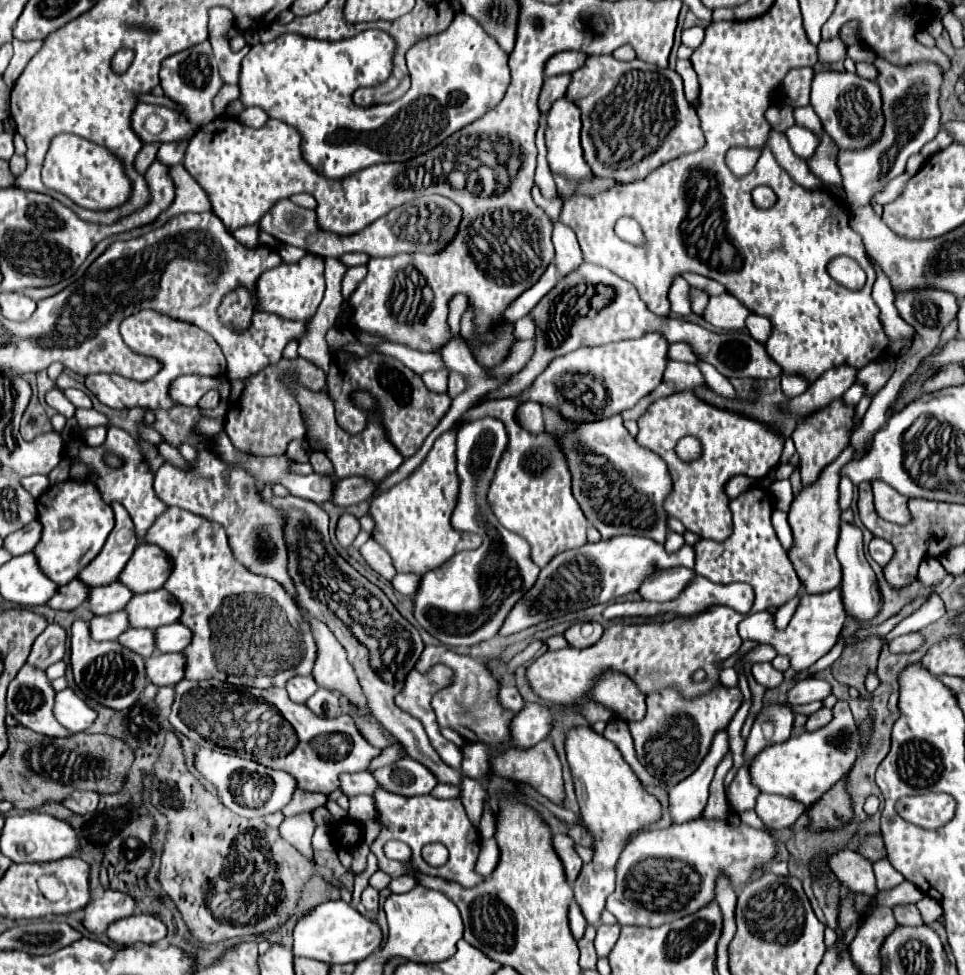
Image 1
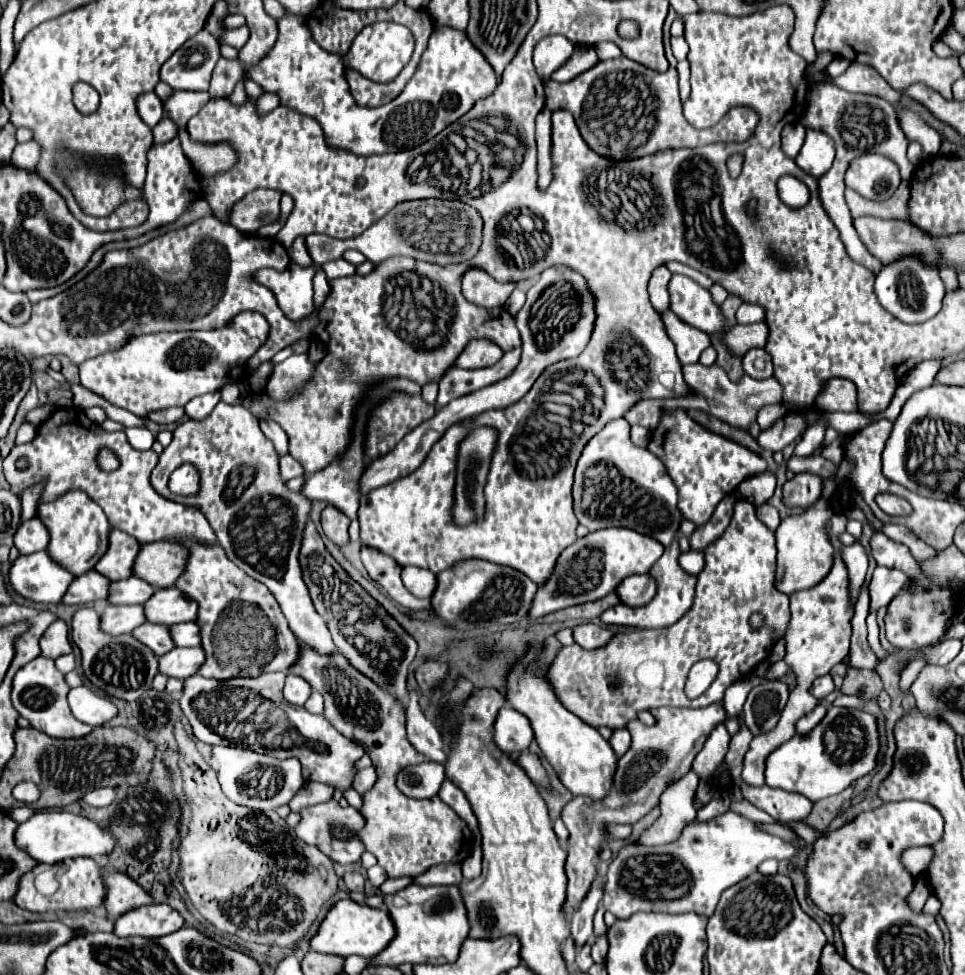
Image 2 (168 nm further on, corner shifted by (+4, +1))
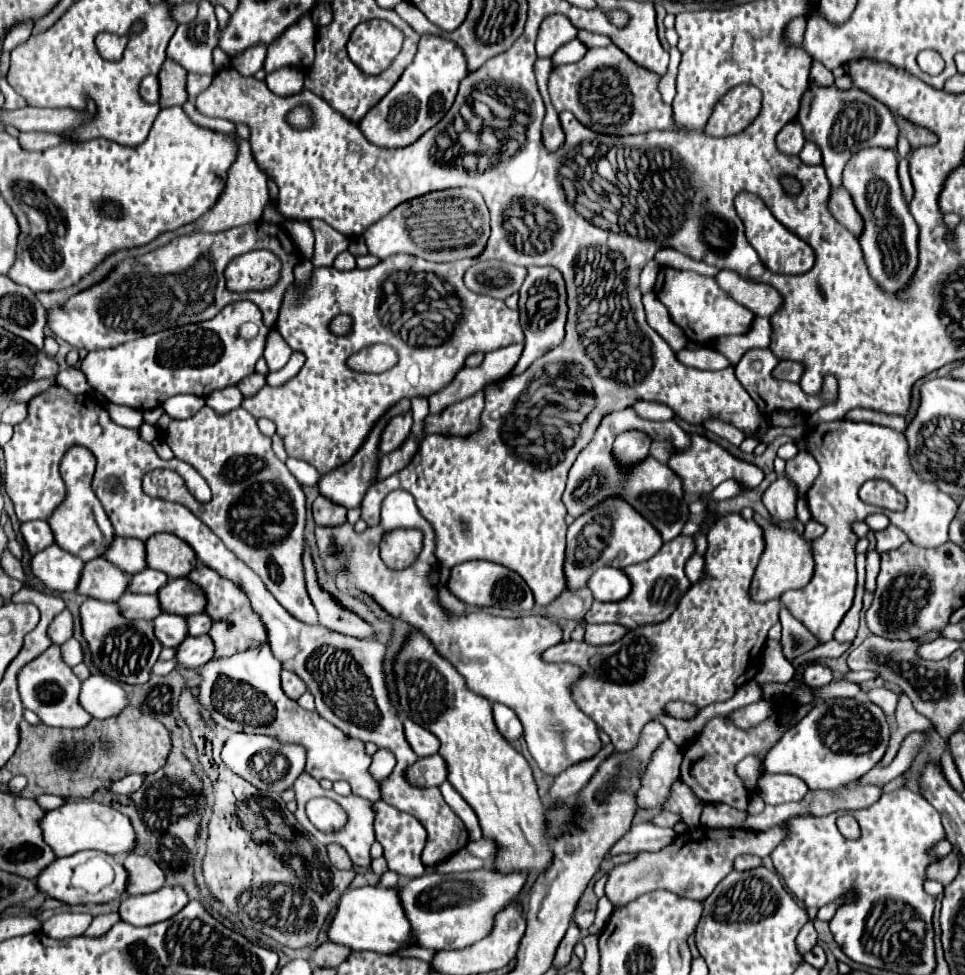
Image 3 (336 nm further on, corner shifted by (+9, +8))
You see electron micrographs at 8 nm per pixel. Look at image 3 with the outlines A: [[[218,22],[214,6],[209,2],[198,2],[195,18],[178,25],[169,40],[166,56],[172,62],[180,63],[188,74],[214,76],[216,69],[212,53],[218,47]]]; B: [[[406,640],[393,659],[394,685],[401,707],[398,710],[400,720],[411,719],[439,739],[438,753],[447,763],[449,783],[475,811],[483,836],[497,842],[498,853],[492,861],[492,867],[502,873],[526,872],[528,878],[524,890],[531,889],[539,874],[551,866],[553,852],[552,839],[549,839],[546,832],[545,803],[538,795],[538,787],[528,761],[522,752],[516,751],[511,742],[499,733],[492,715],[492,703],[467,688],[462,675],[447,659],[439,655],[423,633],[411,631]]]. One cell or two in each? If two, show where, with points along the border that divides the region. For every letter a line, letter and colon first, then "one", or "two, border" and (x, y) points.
A: one
B: one

